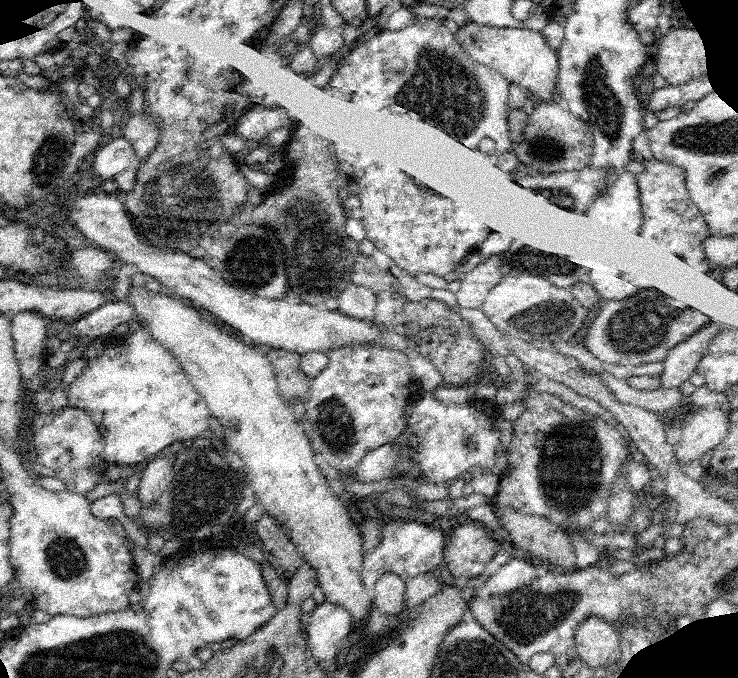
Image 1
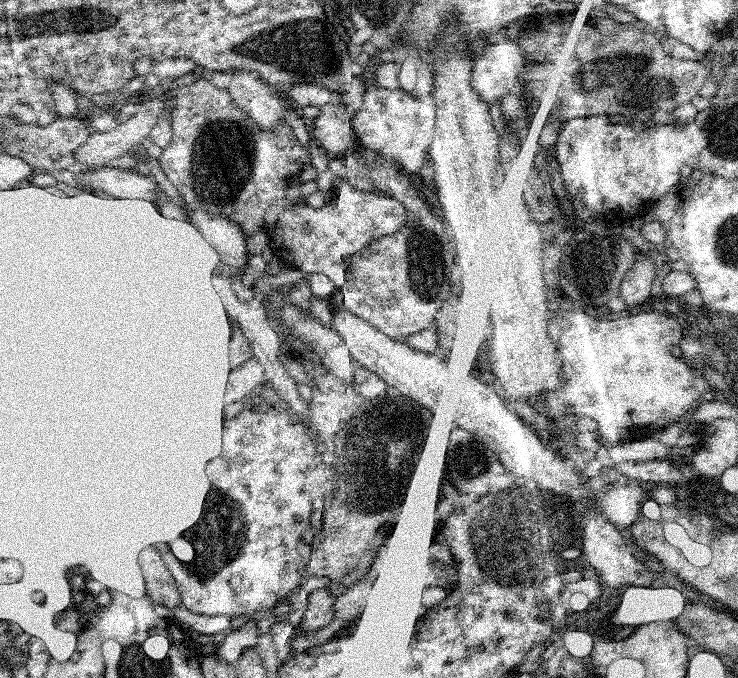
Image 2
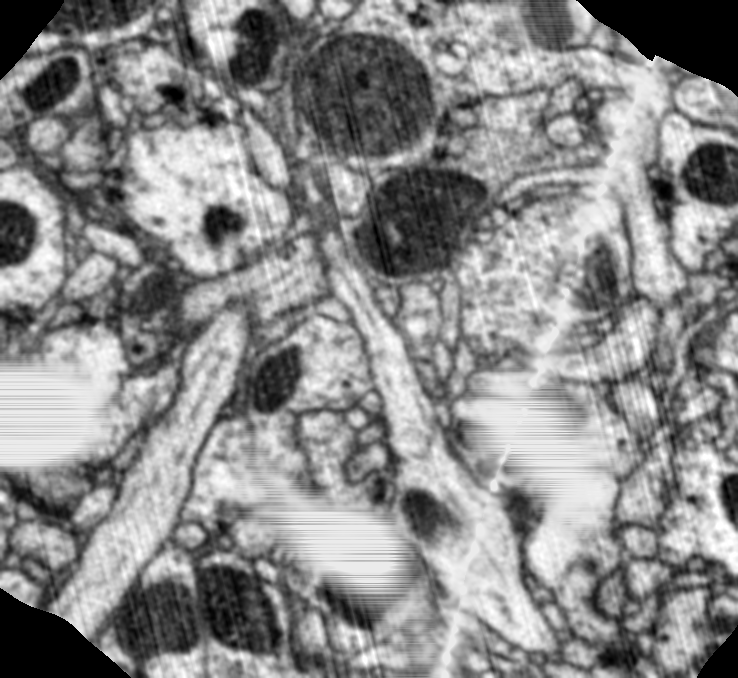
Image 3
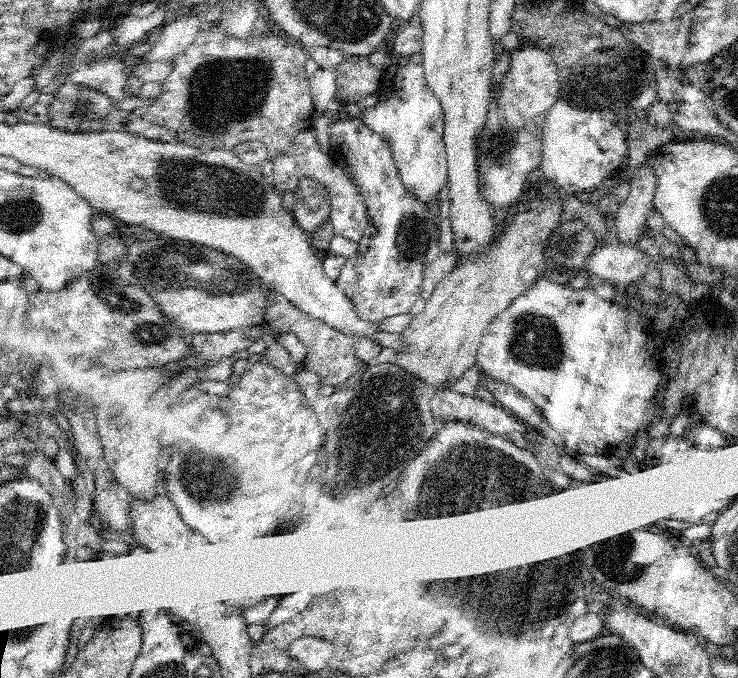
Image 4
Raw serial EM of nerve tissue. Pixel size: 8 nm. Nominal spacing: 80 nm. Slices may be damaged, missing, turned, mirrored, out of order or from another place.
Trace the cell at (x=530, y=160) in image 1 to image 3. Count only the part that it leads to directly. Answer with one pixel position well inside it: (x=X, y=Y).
(x=641, y=408)

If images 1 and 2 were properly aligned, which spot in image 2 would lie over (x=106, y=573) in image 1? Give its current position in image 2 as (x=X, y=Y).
(x=708, y=219)

